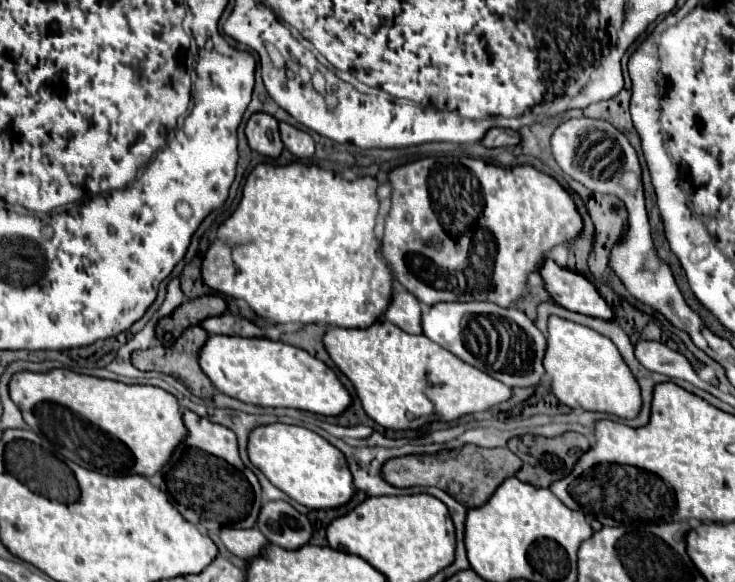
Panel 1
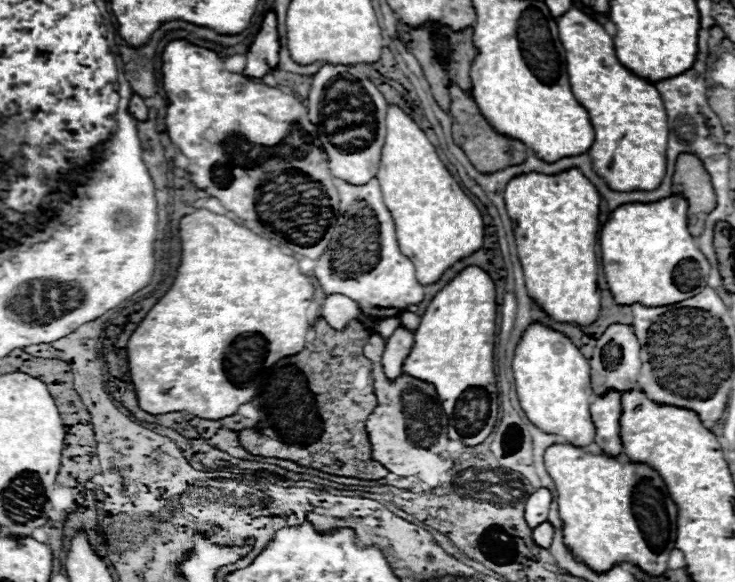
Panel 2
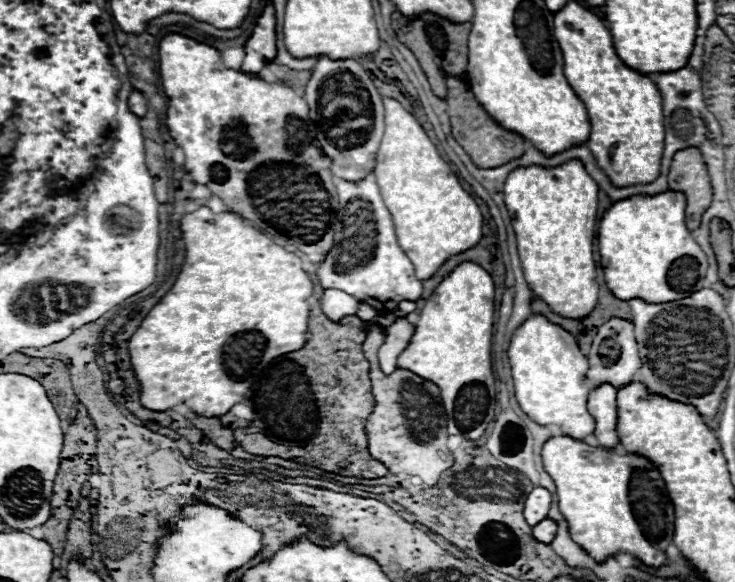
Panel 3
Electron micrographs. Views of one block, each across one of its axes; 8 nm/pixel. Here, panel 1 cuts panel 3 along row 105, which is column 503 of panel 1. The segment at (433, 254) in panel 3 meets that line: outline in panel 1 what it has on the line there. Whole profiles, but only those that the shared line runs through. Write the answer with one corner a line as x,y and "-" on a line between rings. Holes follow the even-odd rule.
388,320
362,330
328,328
322,342
332,362
354,384
364,412
384,428
412,430
434,420
450,422
510,398
510,388
500,380
462,362
424,334
408,334

